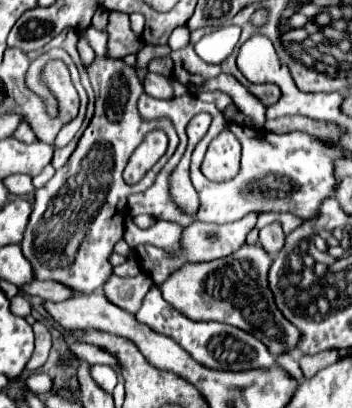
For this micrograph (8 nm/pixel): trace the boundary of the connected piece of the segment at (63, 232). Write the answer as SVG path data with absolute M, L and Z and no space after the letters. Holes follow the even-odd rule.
M89 27L85 33L89 45L97 53L95 61L87 67L97 97L97 109L69 161L57 169L45 187L35 191L33 213L21 247L23 255L35 267L35 277L39 281L59 281L75 291L93 293L111 275L107 257L115 243L123 239L127 195L145 191L153 185L157 173L177 149L179 137L167 117L147 121L139 115L137 99L143 93L141 81L135 75L135 67L129 67L119 59L105 59L107 33L99 33L95 27ZM153 129L163 129L169 135L169 147L165 155L153 165L153 169L149 169L143 181L137 185L125 185L121 173L131 153Z

